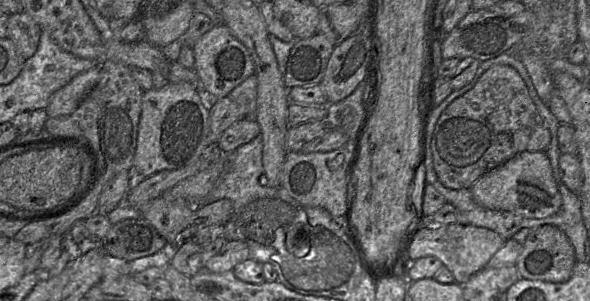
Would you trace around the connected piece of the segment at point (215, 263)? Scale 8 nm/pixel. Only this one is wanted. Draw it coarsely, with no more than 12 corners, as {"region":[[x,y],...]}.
{"region":[[220,238],[202,252],[206,272],[232,271],[251,259],[245,242]]}

